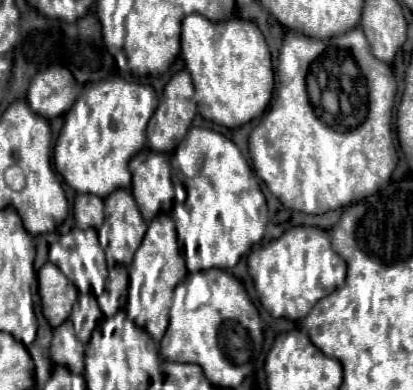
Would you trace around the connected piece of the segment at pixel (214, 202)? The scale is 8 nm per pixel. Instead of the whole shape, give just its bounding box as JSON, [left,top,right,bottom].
[171,127,267,273]

